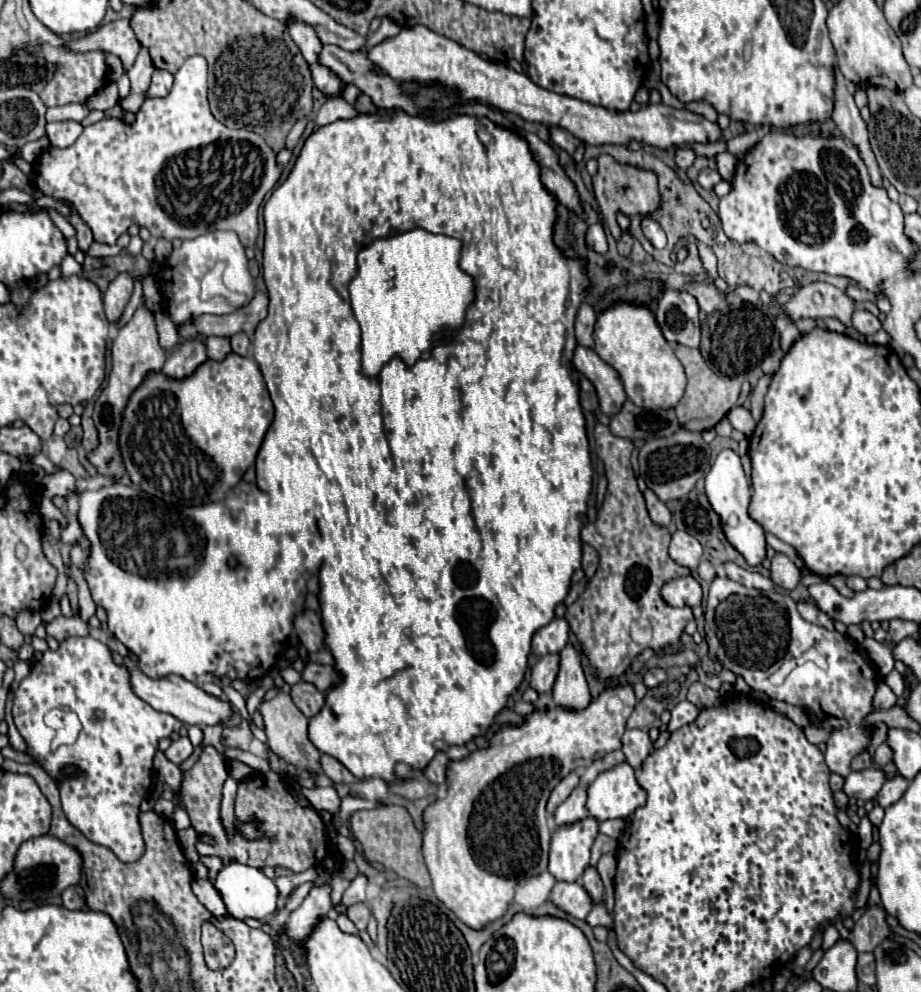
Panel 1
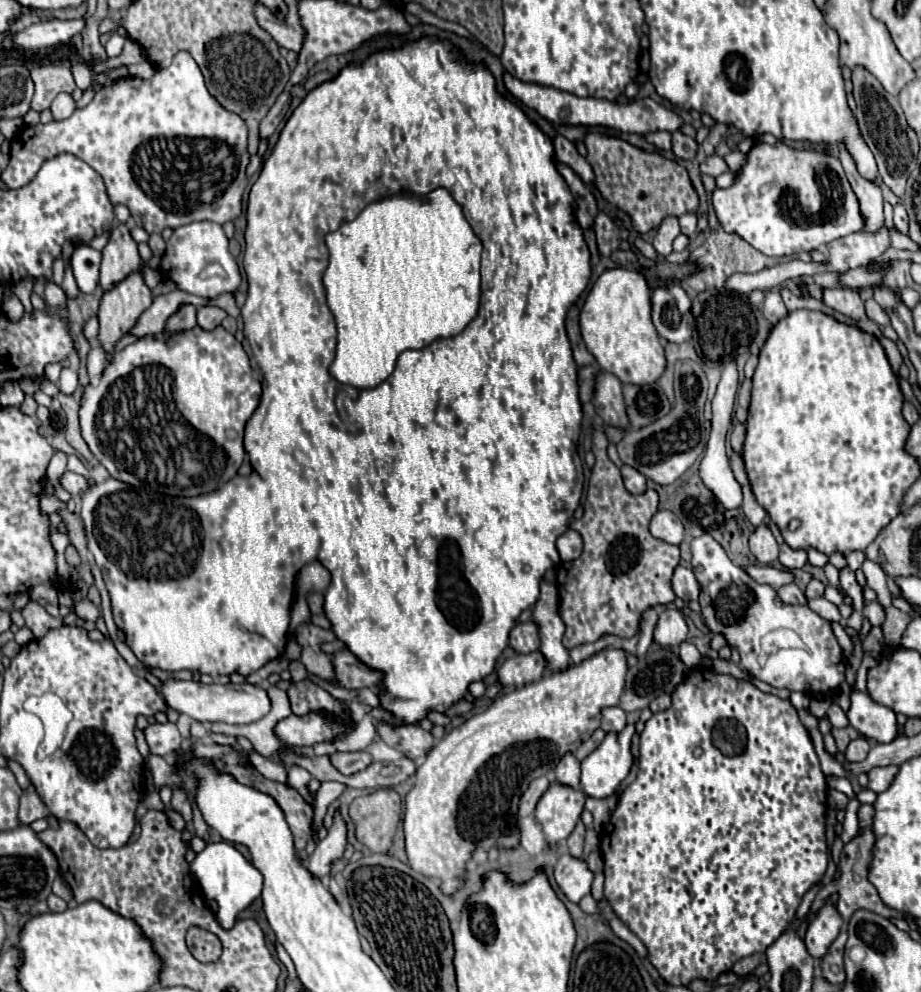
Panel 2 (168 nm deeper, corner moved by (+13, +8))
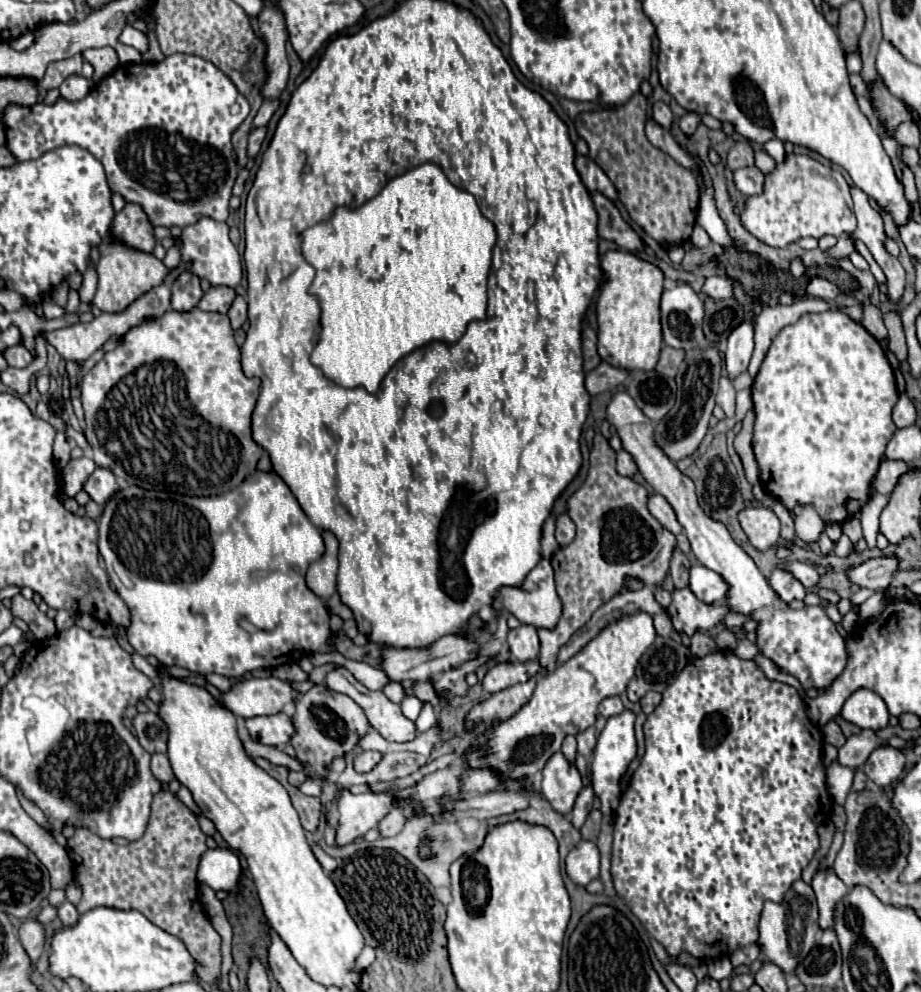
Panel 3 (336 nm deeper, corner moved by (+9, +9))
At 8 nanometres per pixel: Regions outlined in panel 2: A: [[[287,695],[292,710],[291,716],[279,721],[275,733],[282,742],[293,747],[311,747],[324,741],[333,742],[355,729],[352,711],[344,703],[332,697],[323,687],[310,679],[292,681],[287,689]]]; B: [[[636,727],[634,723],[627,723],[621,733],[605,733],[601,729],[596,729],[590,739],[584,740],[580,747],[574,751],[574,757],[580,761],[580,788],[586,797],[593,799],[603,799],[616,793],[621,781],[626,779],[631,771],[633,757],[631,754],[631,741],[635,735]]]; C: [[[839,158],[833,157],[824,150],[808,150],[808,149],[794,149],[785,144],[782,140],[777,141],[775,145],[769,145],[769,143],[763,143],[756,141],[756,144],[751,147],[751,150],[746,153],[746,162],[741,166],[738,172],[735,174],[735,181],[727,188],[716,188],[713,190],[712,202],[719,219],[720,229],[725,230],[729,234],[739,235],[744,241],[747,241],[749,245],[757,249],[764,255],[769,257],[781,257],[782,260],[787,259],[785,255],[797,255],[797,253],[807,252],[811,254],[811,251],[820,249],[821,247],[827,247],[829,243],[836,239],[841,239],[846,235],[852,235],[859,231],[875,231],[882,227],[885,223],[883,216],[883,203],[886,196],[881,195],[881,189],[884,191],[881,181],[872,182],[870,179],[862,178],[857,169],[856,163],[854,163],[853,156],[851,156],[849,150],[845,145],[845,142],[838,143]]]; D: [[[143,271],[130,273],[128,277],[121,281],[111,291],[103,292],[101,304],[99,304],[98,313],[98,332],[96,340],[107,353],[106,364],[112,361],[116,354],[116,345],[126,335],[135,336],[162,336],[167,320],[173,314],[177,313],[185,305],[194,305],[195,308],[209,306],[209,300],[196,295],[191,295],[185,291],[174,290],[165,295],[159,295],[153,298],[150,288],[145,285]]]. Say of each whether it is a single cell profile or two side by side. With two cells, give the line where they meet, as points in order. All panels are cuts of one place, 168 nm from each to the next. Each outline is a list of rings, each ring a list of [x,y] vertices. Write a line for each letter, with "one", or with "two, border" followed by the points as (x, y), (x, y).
A: two, border (345, 707), (341, 715), (325, 709), (311, 710), (302, 715), (292, 714)
B: two, border (605, 733), (600, 743), (580, 761)
C: two, border (839, 158), (864, 218), (864, 229)
D: two, border (154, 298), (138, 317), (130, 329), (130, 333)

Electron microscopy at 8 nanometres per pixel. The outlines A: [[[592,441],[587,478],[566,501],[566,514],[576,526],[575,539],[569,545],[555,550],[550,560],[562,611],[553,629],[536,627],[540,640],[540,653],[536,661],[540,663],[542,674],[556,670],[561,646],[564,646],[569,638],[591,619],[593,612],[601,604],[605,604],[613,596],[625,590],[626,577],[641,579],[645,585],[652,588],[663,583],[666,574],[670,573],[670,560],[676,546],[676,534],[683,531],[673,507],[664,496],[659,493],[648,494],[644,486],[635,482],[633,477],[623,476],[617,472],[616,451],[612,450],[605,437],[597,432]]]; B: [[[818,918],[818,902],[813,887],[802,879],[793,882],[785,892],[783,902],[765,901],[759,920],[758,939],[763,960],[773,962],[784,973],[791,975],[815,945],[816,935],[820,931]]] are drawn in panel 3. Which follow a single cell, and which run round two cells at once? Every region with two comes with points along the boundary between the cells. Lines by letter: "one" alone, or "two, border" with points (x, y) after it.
A: two, border (648, 494), (646, 497), (646, 508), (666, 529), (669, 529), (675, 535)
B: one

